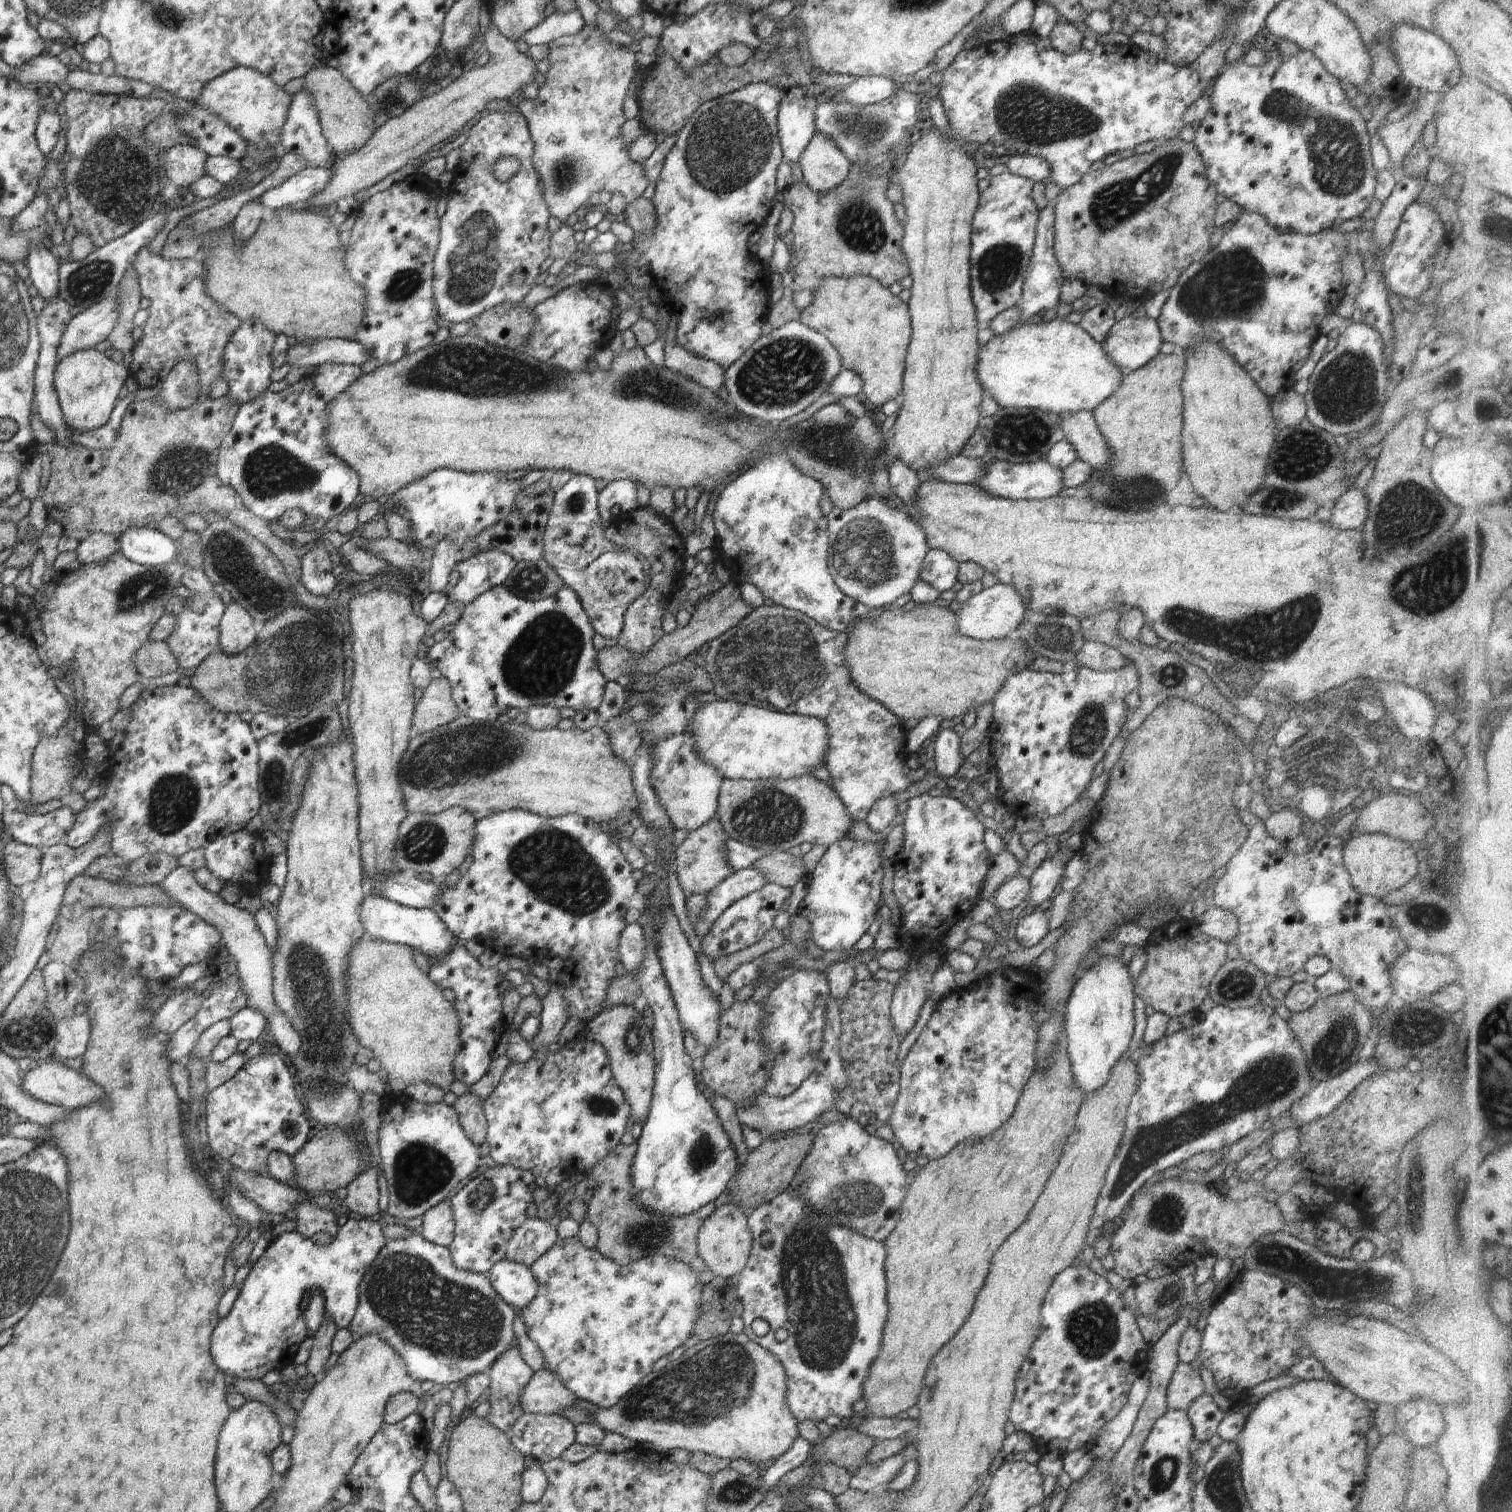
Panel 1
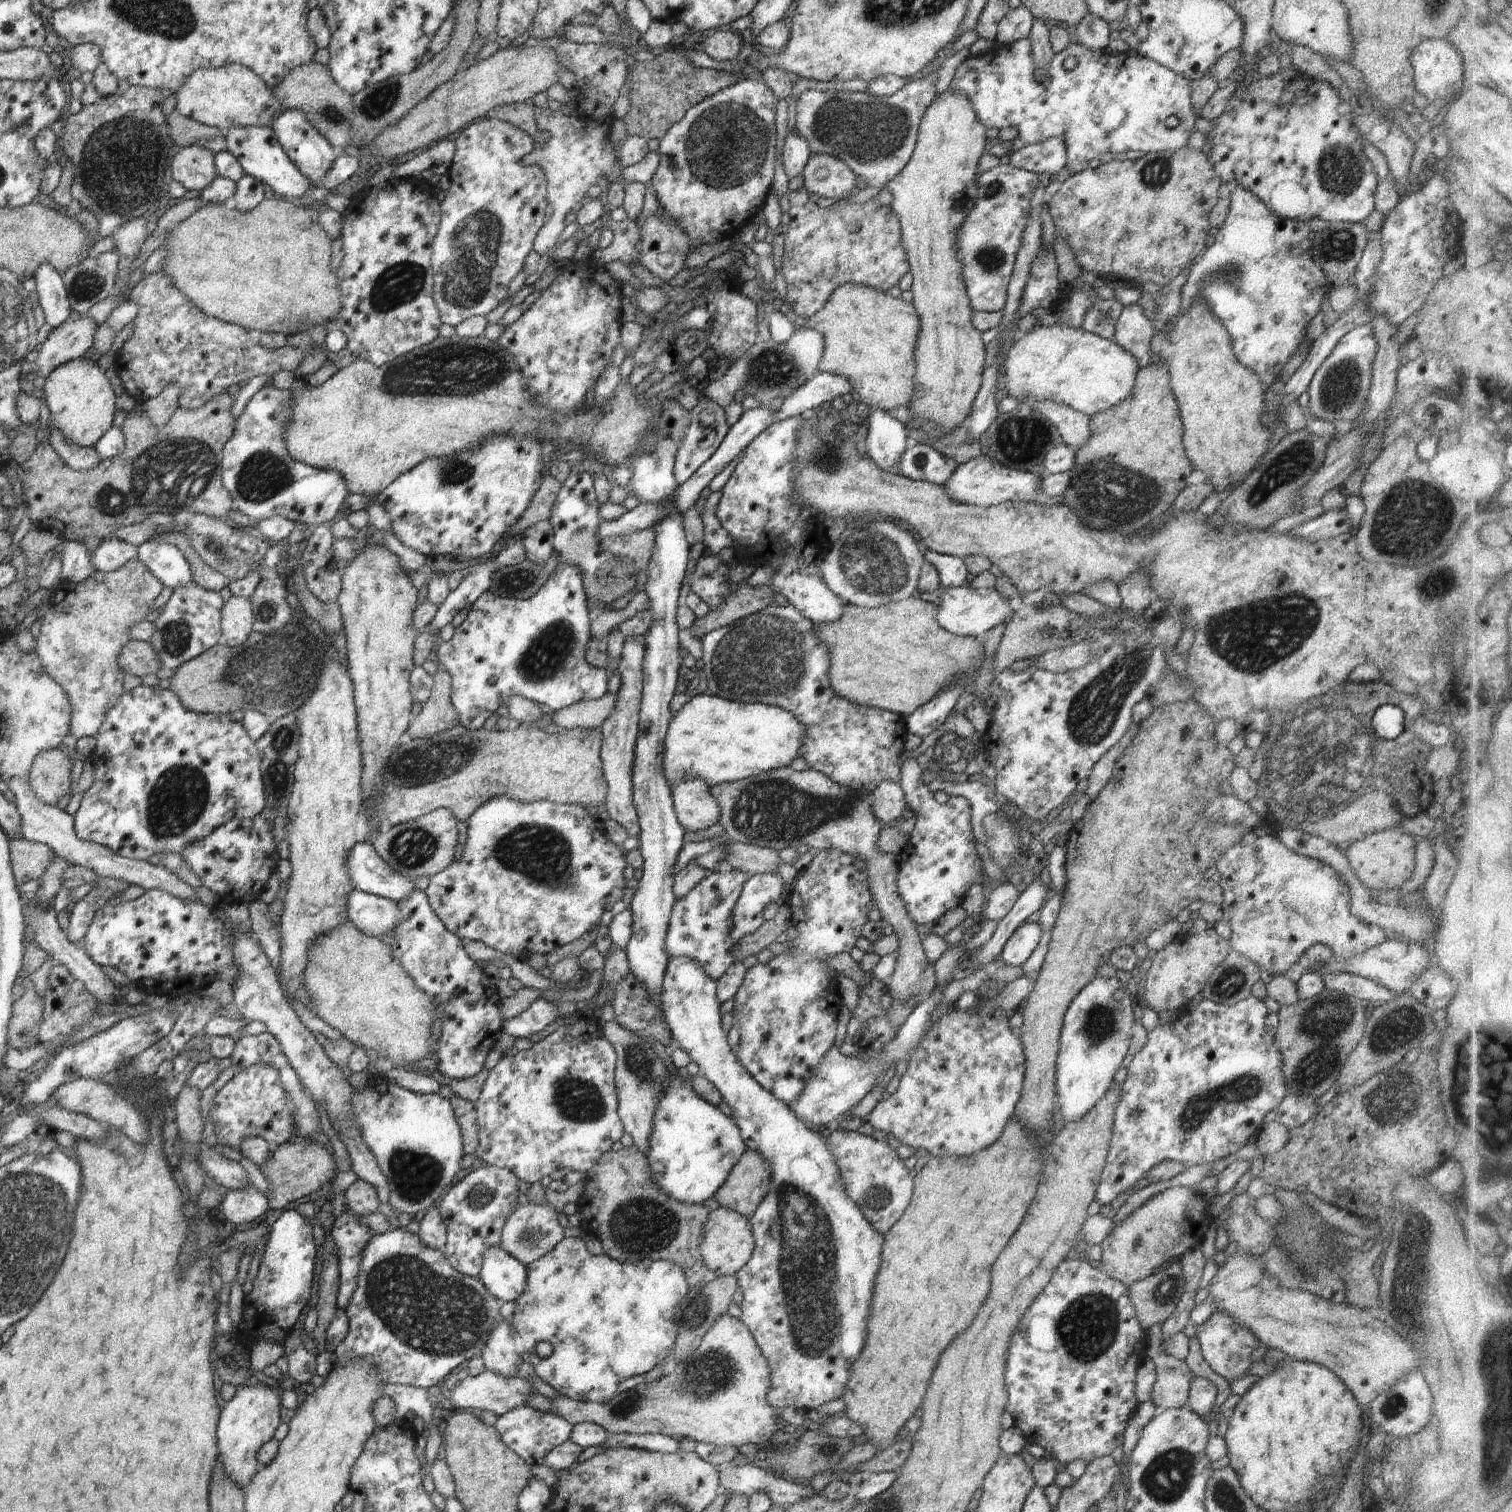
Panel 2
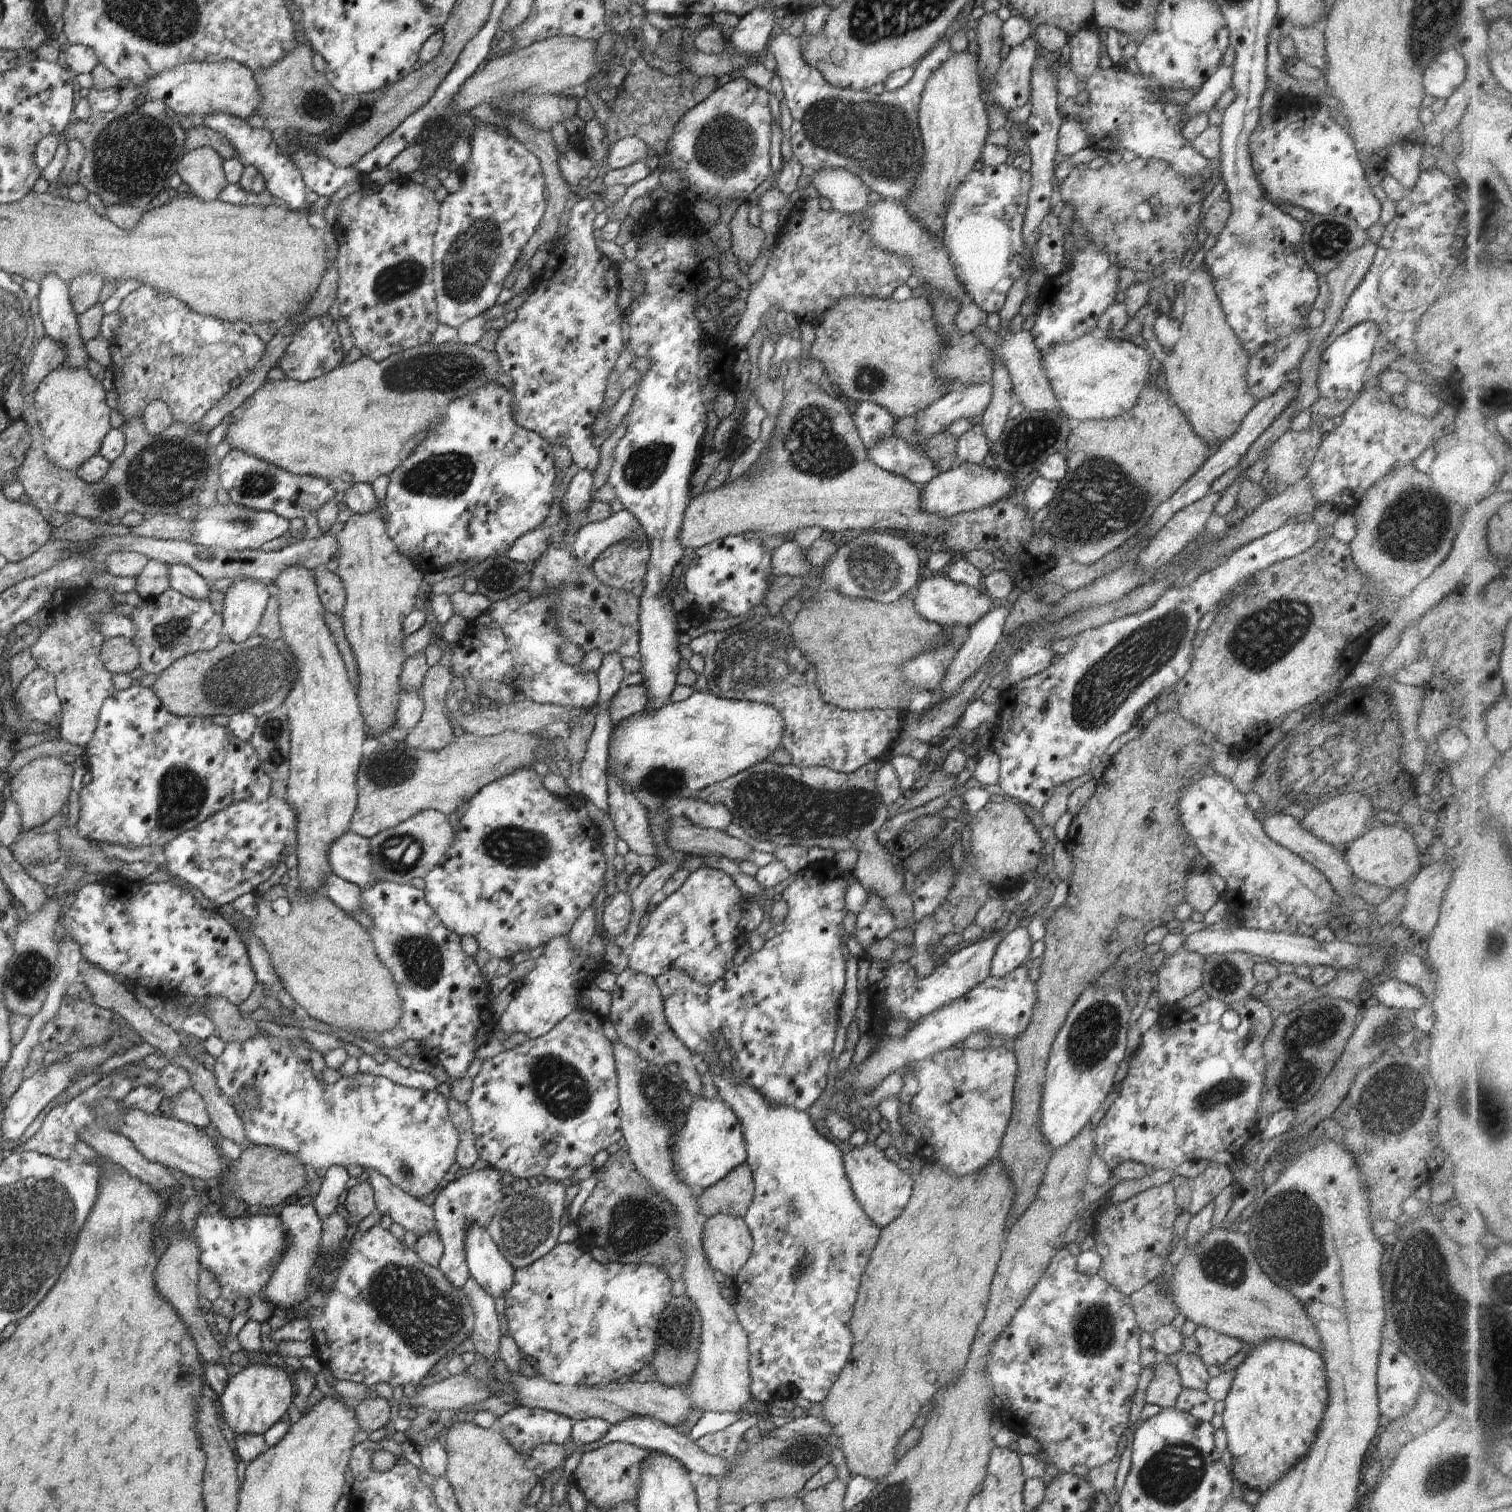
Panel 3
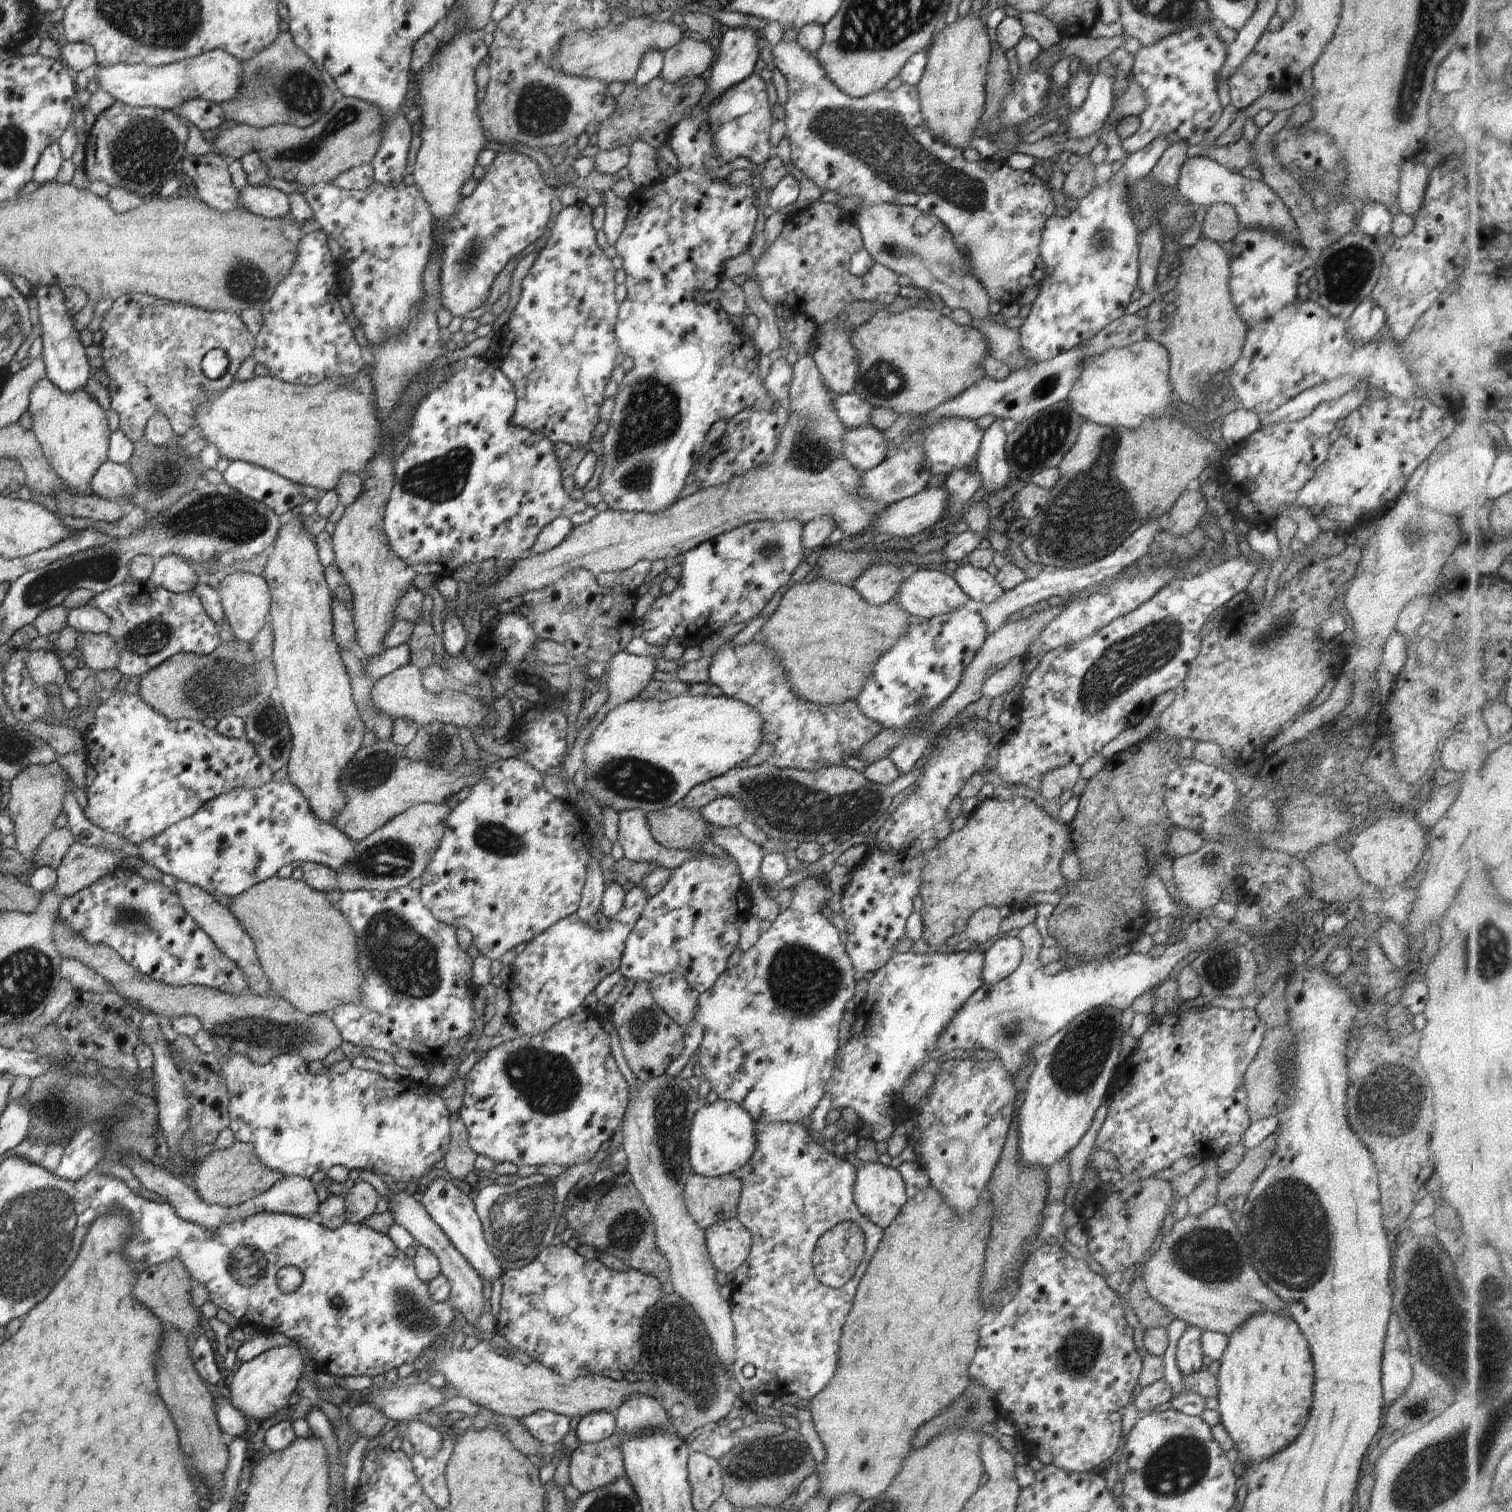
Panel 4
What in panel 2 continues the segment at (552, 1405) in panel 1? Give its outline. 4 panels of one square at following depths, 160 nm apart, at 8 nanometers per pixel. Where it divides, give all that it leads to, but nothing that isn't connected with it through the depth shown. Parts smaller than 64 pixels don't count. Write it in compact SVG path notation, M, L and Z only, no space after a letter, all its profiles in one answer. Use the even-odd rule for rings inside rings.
M492 1371L481 1372L475 1377L466 1377L461 1382L457 1382L454 1389L450 1391L451 1399L444 1401L450 1408L478 1408L478 1410L490 1411L496 1416L502 1416L513 1408L526 1405L525 1403L536 1390L530 1383L520 1377L506 1378Z

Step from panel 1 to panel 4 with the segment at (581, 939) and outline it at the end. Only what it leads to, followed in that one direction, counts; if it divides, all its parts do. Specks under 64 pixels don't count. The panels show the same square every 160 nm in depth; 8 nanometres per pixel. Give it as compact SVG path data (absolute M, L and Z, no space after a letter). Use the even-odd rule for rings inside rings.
M520 758L499 759L488 764L481 779L470 789L469 796L453 808L447 820L446 832L440 841L438 850L429 862L421 876L419 889L422 904L430 909L436 920L442 921L451 927L466 928L473 936L473 945L480 955L488 957L491 961L499 960L506 952L516 948L518 944L528 944L534 937L542 934L547 928L577 912L583 886L586 882L587 866L591 861L593 834L584 818L579 812L570 807L567 800L561 800L551 795L542 785L544 774L540 774L534 767Z

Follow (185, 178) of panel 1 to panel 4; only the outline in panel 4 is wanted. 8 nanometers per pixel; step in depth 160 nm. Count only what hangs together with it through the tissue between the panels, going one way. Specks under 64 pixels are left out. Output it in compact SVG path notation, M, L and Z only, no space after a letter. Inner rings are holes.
M216 153L188 154L177 172L192 178L197 197L208 206L224 212L244 209L239 203L239 190L232 184L229 162L224 156Z

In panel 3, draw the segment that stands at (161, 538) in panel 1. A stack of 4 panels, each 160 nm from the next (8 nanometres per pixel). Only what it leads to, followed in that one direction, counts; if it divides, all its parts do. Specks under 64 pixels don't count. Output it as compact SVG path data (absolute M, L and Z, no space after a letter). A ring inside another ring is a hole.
M167 564L170 570L170 589L194 600L209 602L212 582L199 576L194 570L182 564Z

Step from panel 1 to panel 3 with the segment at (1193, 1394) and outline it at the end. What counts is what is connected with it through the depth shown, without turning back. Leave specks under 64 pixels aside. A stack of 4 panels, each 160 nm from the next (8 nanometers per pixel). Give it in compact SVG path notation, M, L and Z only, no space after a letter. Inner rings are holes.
M1160 1359L1154 1366L1154 1376L1146 1390L1147 1404L1158 1405L1162 1409L1175 1407L1177 1399L1183 1392L1181 1376L1175 1363Z

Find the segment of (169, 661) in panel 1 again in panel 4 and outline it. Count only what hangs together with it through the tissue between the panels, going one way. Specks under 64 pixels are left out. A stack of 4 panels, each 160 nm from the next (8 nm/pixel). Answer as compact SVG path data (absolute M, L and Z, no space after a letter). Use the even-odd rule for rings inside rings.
M81 633L78 650L81 663L95 671L116 669L120 660L115 640L106 633Z

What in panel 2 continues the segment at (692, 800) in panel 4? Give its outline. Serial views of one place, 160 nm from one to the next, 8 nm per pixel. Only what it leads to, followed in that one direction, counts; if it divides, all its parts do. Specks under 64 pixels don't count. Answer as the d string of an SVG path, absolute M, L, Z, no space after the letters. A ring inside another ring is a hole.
M790 766L764 771L756 776L740 779L739 781L712 785L710 790L720 809L719 823L734 843L756 845L760 848L766 847L775 851L783 848L796 849L801 844L808 844L813 851L838 849L864 860L868 864L864 872L867 874L869 891L881 912L882 920L887 920L892 924L899 939L895 969L887 984L889 995L894 1000L901 1000L902 1003L908 1000L916 1000L917 1003L921 1003L934 992L936 987L935 963L928 961L928 957L922 949L921 936L918 936L918 931L916 931L917 923L908 916L905 904L897 891L899 871L897 855L884 854L877 849L877 838L883 826L872 814L870 793L855 791L836 784L825 774L814 769L796 771Z

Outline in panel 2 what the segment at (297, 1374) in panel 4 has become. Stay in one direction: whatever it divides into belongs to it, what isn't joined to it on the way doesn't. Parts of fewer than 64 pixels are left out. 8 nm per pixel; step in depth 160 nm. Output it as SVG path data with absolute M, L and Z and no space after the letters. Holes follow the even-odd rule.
M274 1382L266 1388L264 1386L236 1387L234 1398L231 1398L224 1409L217 1424L217 1452L219 1463L224 1472L242 1490L249 1483L258 1469L261 1468L257 1452L262 1445L270 1439L274 1439L274 1433L280 1426L281 1393L283 1384Z

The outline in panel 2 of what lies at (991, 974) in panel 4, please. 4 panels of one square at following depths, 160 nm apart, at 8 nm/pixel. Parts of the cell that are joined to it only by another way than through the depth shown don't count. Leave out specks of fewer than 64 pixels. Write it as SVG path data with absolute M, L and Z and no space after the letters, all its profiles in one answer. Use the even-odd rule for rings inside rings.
M1039 922L1022 923L1006 941L999 957L1006 965L1021 967L1036 950L1042 932Z

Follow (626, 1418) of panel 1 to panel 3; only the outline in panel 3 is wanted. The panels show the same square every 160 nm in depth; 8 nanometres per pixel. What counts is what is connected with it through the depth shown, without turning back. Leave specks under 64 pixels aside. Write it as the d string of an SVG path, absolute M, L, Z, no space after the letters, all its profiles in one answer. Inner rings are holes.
M619 1040L612 1044L621 1106L621 1144L628 1149L630 1161L637 1172L677 1213L679 1239L685 1258L684 1273L680 1279L686 1284L686 1295L701 1315L697 1364L686 1386L666 1386L658 1380L646 1383L630 1380L624 1384L612 1382L606 1386L562 1386L545 1380L541 1375L528 1378L518 1372L511 1374L510 1384L516 1390L514 1398L518 1407L551 1411L574 1422L598 1418L610 1425L632 1416L650 1416L677 1428L686 1420L690 1410L738 1412L748 1406L746 1411L752 1411L754 1399L750 1394L749 1339L739 1324L733 1306L722 1297L722 1284L714 1279L714 1270L702 1249L702 1230L707 1218L699 1208L698 1191L683 1184L673 1170L673 1146L694 1097L689 1094L680 1074L670 1072L667 1067L656 1068L655 1064L640 1057Z

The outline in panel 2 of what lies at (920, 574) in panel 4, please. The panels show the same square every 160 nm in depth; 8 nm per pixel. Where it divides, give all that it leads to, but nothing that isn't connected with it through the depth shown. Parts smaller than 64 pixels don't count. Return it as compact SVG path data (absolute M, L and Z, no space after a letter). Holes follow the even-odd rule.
M969 585L950 587L942 596L940 606L937 606L936 620L948 632L963 637L976 637L983 639L986 632L997 624L1008 624L1012 618L1013 610L1008 599L1002 597L994 588L973 589Z

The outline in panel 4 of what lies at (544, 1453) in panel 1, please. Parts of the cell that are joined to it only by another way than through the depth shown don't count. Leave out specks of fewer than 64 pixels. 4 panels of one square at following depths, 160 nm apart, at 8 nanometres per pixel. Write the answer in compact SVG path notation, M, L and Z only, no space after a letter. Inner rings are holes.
M539 1410L518 1420L536 1440L549 1447L561 1443L574 1425L570 1417L547 1410Z

